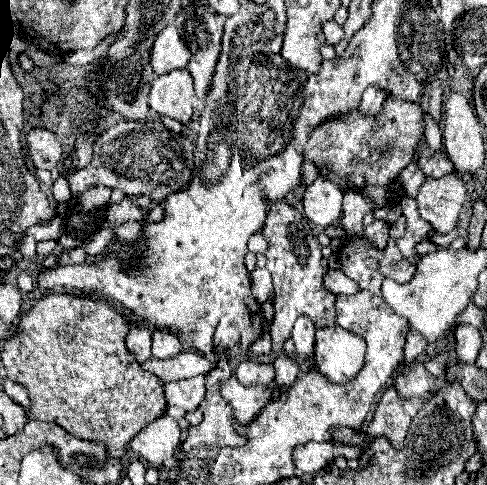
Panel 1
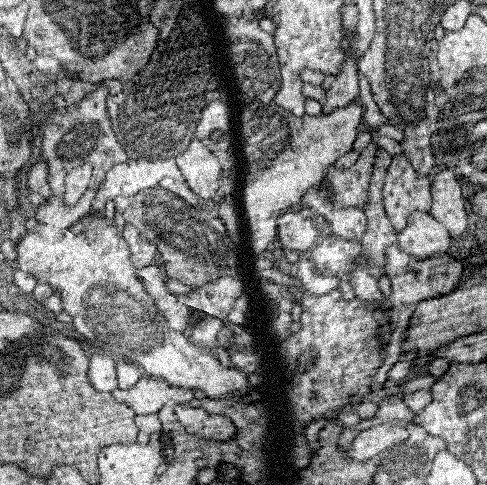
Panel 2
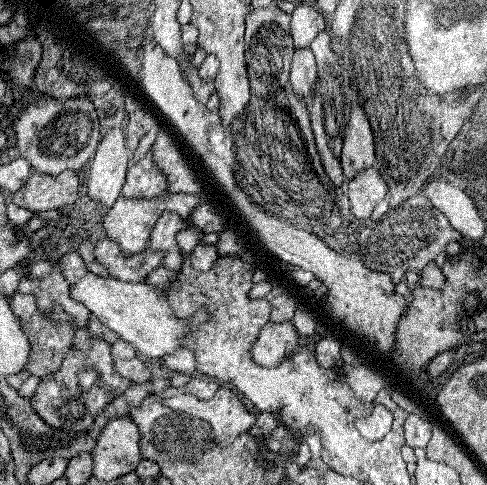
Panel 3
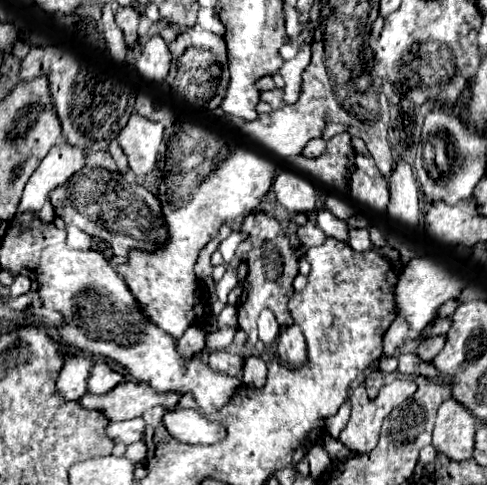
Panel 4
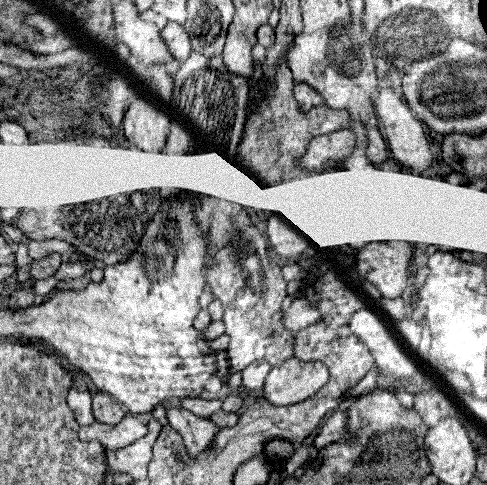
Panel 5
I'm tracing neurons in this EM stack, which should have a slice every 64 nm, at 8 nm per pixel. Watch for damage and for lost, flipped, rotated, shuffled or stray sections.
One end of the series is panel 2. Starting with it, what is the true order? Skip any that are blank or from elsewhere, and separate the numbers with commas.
2, 4, 3, 1, 5

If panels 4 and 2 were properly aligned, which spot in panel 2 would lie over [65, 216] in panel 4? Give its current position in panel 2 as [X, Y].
[126, 229]

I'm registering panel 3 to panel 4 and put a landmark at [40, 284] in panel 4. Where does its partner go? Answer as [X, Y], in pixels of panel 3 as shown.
[464, 324]

